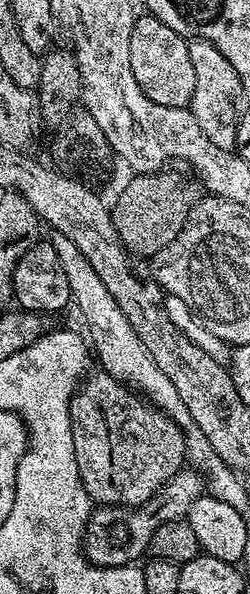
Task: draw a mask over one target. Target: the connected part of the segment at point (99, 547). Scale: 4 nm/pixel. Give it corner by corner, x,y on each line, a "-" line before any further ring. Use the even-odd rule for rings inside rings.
186,466
158,493
148,498
148,502
144,502
138,508
120,508
113,504
95,507
86,523
84,537
84,551
88,562
95,564
97,568
124,568
137,565
147,555
152,534
156,534
156,530
164,526
164,522
183,519
192,502
196,502
196,498
202,495
204,495
202,473

